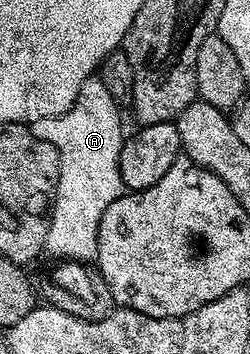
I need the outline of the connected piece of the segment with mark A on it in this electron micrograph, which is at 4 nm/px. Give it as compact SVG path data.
M91 76L84 80L72 108L55 118L41 118L33 123L34 135L40 140L48 140L58 153L60 160L60 176L58 187L54 190L54 205L50 207L50 227L46 242L50 245L51 259L67 262L93 263L98 256L98 229L100 220L108 208L117 198L122 197L124 187L120 176L120 152L124 141L122 134L122 111L108 88L104 86L98 76Z

